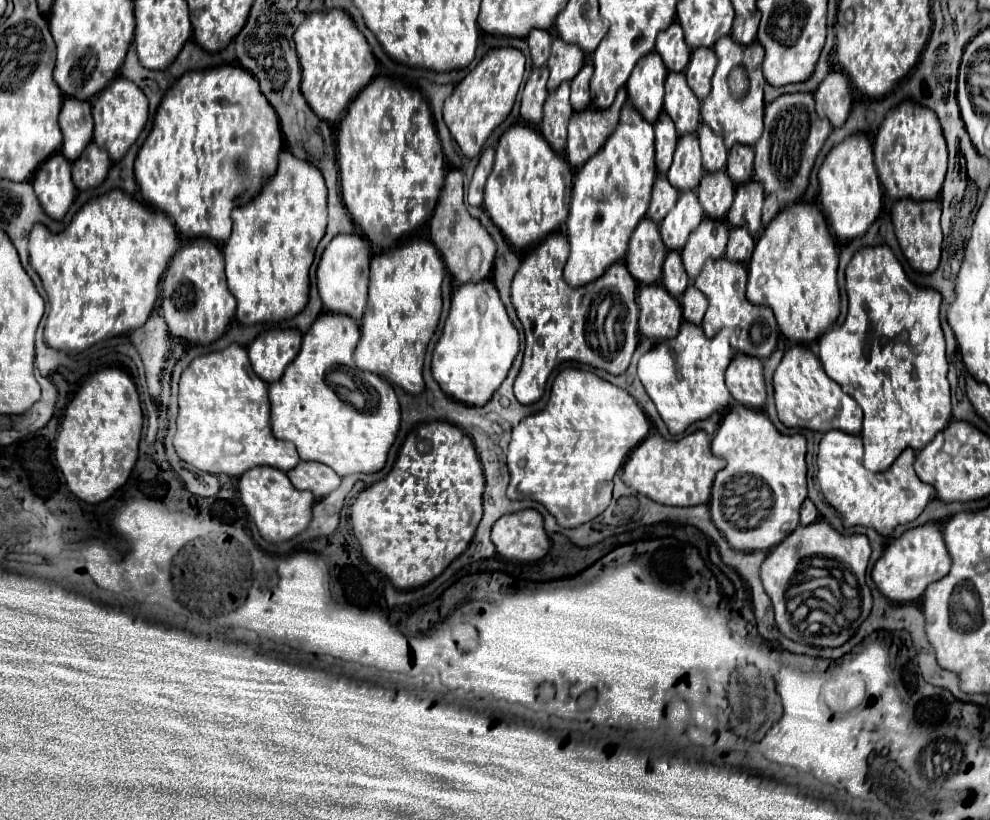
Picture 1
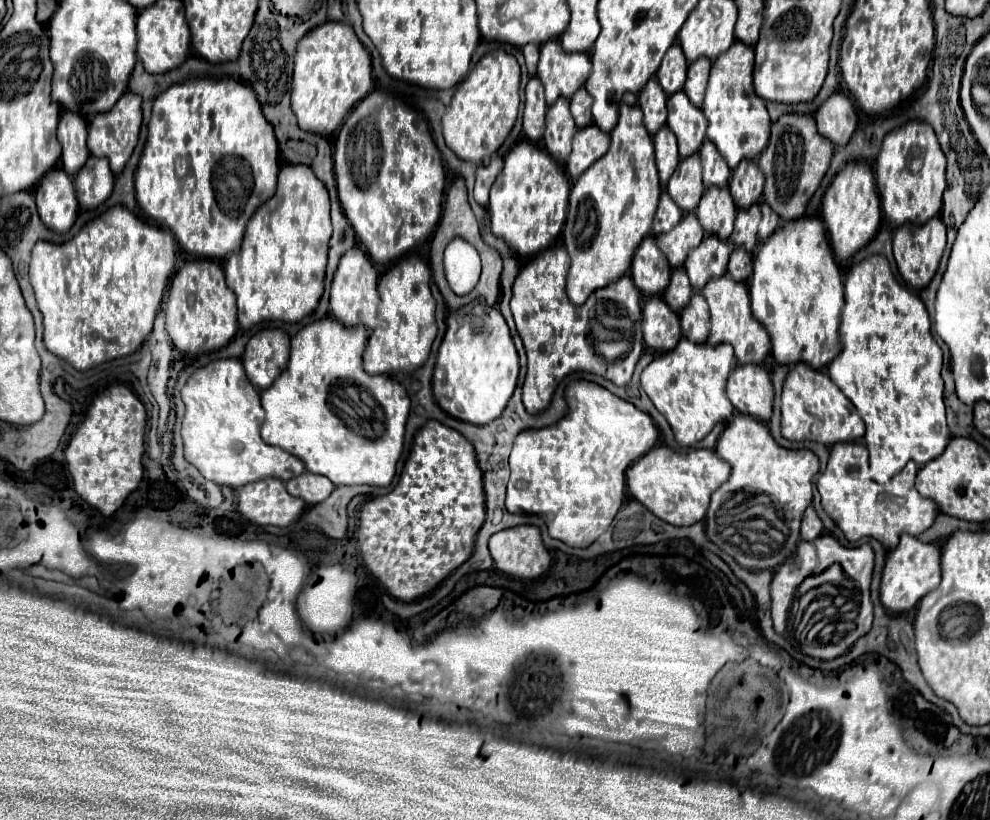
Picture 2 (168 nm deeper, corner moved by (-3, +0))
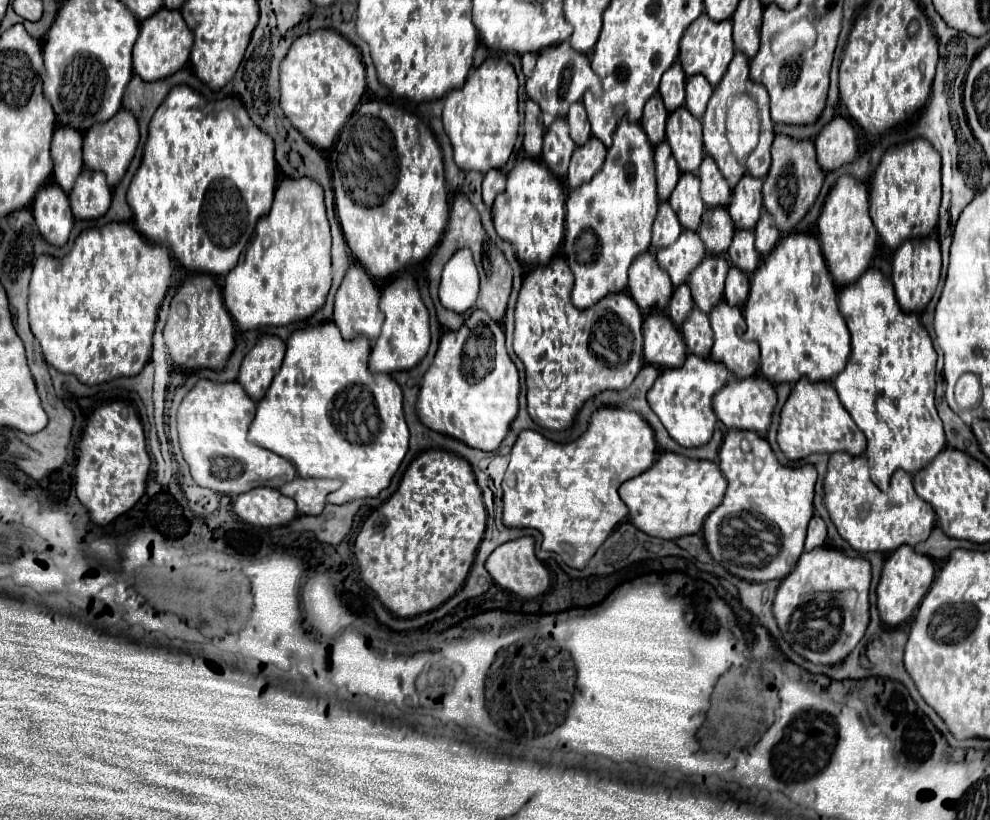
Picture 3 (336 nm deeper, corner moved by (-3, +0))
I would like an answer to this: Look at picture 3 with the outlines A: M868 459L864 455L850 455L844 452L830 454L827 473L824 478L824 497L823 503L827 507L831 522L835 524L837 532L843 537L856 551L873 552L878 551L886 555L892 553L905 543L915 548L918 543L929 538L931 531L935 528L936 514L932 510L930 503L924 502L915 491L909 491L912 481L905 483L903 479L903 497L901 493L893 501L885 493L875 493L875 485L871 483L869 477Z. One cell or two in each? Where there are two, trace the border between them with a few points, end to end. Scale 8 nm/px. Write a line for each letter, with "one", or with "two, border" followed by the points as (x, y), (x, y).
A: one

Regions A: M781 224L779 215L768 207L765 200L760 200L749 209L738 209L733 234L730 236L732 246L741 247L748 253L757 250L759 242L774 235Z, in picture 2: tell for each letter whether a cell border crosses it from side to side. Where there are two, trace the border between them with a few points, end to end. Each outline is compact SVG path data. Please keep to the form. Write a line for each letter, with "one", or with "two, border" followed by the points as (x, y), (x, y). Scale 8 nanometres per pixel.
A: two, border (758, 203), (761, 213), (757, 226), (757, 239), (759, 241)

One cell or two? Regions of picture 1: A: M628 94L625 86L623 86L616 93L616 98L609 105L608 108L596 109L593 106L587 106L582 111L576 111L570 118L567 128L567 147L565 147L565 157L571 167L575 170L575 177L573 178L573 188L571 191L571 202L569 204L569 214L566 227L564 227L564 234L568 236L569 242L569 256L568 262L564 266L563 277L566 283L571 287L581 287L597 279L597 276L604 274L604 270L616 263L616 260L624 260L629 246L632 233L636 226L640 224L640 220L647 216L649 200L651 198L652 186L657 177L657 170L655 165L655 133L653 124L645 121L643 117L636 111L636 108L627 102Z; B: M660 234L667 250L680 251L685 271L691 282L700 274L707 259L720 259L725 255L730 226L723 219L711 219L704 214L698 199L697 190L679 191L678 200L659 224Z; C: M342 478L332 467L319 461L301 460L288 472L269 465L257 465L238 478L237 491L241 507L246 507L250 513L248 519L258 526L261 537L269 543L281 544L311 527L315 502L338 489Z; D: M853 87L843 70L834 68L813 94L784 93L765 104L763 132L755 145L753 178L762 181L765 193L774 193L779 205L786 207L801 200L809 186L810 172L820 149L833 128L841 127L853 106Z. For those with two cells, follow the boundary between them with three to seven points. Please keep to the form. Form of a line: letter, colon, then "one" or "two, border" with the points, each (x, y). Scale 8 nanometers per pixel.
A: two, border (627, 103), (620, 108), (616, 125), (612, 132), (597, 151), (575, 170)
B: two, border (706, 217), (689, 234), (680, 251)
C: two, border (287, 472), (289, 480), (298, 489), (309, 490), (317, 499)
D: two, border (813, 93), (814, 109), (831, 124), (832, 128)

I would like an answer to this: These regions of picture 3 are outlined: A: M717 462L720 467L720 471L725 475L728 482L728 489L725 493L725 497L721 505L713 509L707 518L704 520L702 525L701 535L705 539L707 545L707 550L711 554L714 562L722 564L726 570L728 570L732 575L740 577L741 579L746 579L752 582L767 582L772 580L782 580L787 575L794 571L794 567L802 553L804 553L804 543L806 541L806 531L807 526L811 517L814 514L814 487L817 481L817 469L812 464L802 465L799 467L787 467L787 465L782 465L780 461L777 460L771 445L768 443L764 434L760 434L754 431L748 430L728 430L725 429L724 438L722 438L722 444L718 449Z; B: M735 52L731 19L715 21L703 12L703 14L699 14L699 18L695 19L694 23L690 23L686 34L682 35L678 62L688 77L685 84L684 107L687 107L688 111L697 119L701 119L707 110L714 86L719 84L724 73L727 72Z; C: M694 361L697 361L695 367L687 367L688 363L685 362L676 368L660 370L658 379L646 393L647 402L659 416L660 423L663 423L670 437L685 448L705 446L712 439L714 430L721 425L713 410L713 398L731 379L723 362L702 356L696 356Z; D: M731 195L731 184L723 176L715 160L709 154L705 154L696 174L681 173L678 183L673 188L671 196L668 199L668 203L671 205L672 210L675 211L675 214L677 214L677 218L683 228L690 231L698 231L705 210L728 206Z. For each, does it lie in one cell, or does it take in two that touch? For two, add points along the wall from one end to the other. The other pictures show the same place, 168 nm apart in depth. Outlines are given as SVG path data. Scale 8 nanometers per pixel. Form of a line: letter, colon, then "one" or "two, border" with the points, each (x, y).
A: one
B: two, border (688, 78), (700, 73), (713, 86)
C: one
D: two, border (696, 173), (699, 179), (699, 194), (707, 208)

